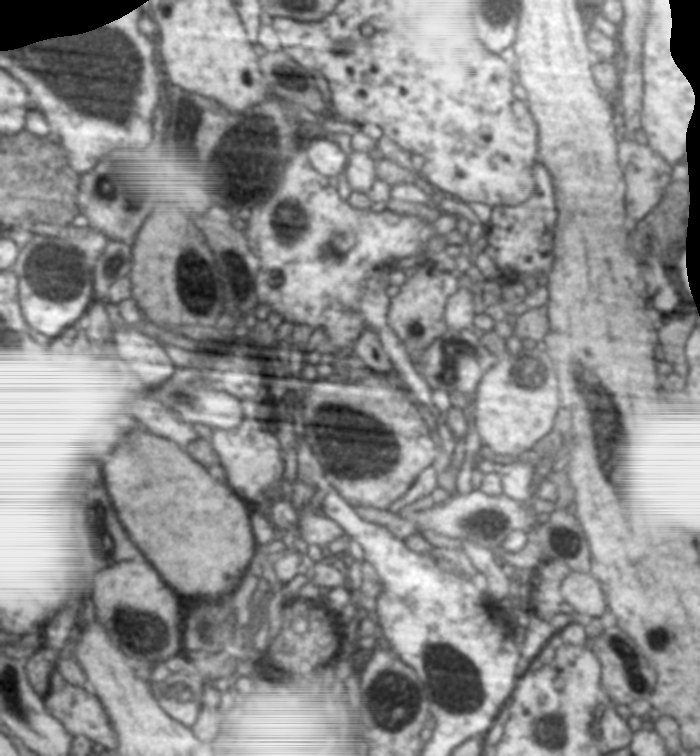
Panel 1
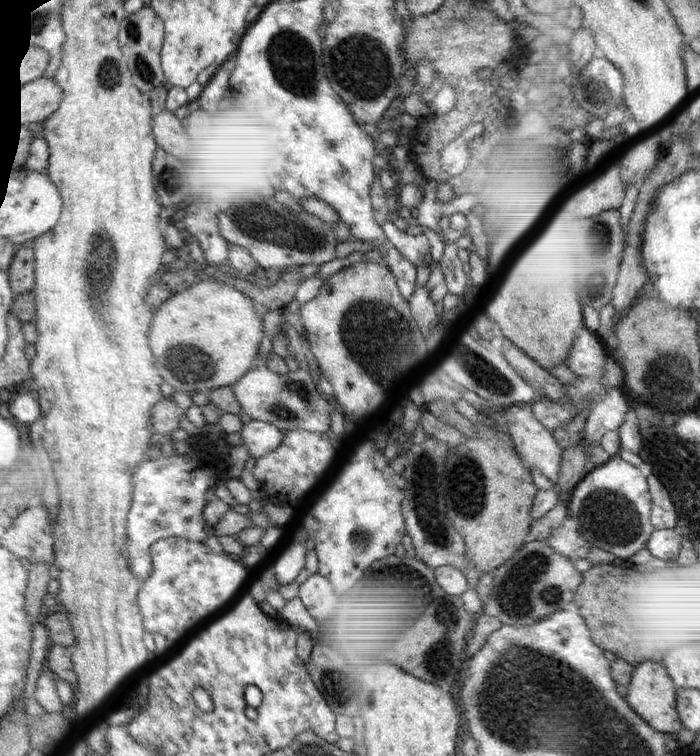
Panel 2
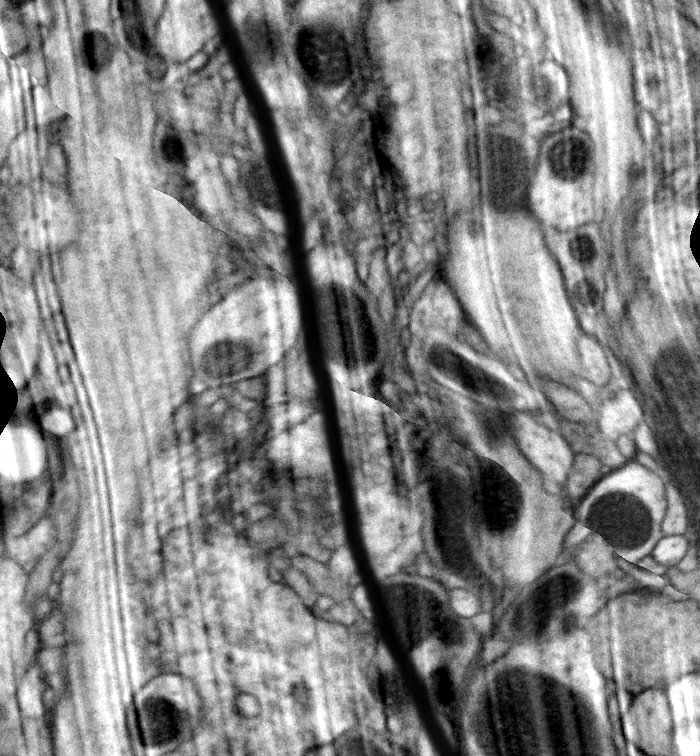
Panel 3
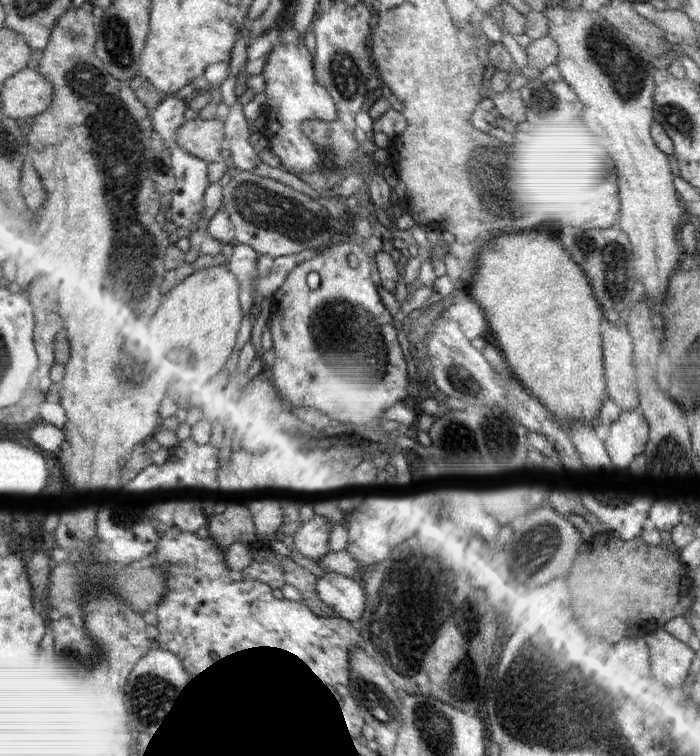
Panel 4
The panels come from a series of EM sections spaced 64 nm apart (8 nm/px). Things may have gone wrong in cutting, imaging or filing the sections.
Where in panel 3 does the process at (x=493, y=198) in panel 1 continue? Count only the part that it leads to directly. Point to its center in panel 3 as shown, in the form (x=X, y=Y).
(x=237, y=635)

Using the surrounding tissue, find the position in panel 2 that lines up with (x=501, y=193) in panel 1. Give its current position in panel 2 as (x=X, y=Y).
(x=184, y=550)

